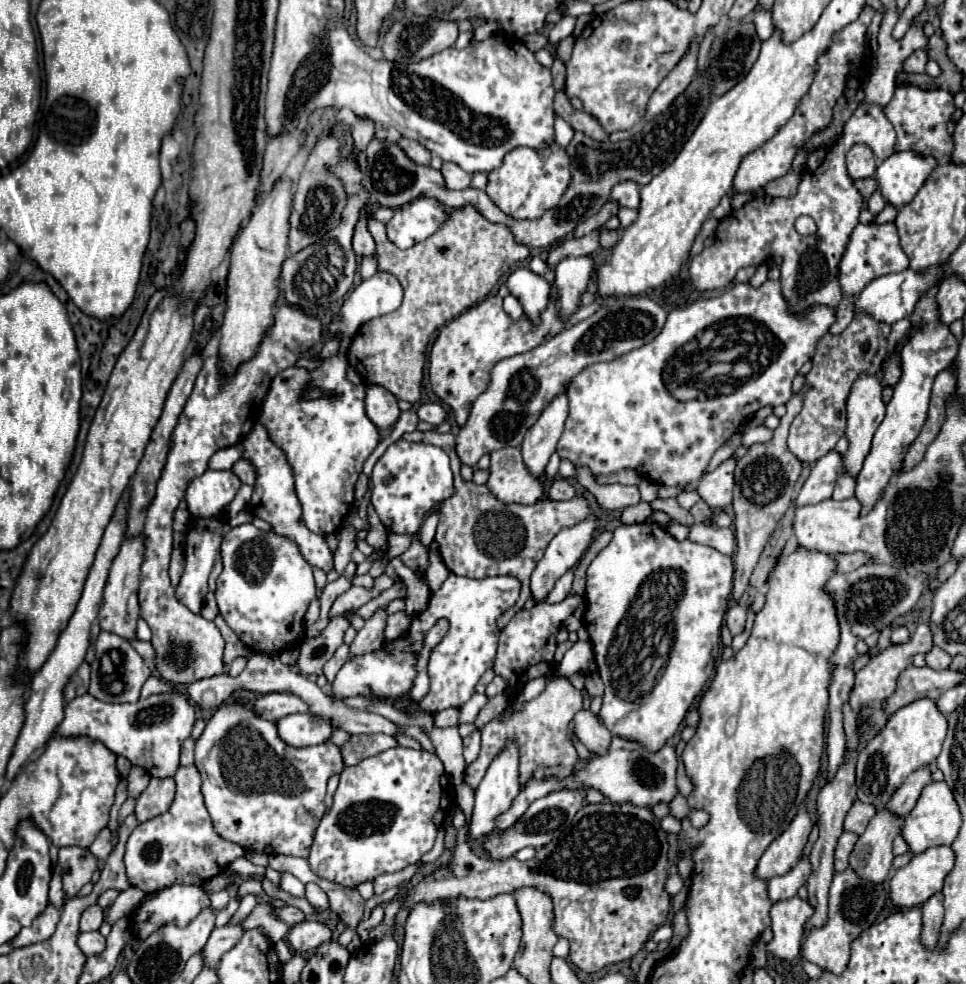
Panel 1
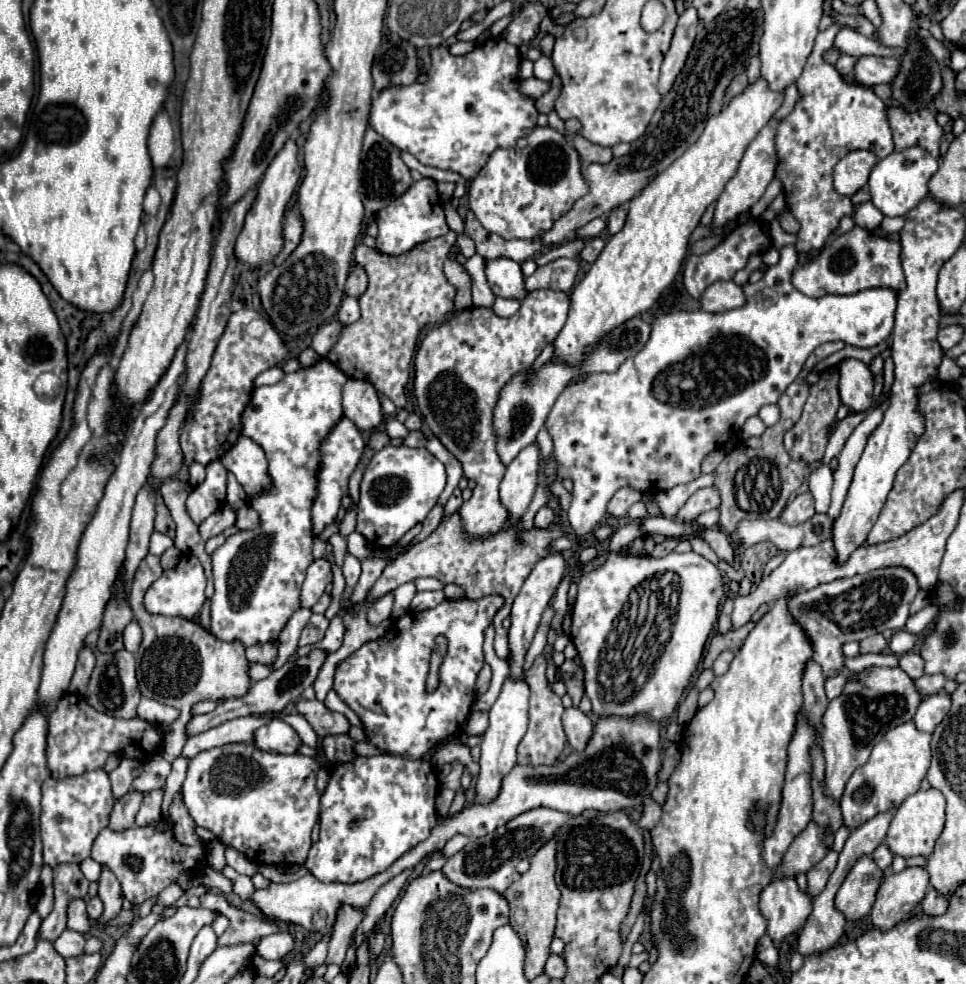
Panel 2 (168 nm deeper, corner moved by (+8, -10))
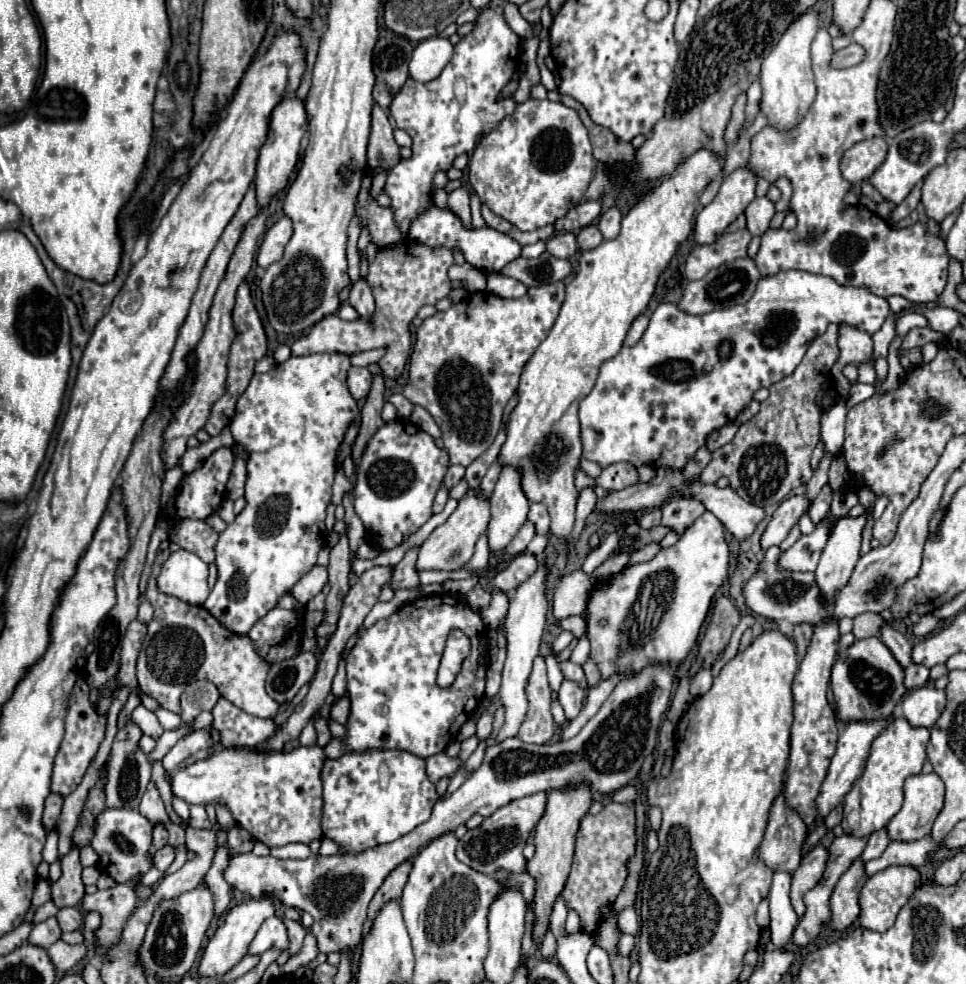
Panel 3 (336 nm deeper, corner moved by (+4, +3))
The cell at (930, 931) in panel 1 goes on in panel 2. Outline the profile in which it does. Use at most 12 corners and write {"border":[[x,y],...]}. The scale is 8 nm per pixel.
{"border":[[930,890],[922,900],[922,912],[928,916],[944,914],[946,898]]}

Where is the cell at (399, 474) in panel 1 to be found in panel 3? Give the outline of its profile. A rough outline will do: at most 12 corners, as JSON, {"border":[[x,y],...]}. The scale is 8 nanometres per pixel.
{"border":[[390,421],[356,467],[366,537],[394,549],[430,517],[448,453]]}

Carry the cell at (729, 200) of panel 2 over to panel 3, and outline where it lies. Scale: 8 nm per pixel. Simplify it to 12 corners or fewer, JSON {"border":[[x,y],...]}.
{"border":[[736,169],[694,223],[694,243],[718,241],[756,197],[756,173]]}

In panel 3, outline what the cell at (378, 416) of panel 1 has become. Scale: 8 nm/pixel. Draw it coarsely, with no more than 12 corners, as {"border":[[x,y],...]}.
{"border":[[350,367],[346,383],[352,397],[362,401],[370,391],[372,373]]}

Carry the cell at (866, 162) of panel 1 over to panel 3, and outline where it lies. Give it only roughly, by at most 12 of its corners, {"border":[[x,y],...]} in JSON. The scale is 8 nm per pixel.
{"border":[[884,137],[860,141],[844,153],[840,171],[858,185],[884,163]]}

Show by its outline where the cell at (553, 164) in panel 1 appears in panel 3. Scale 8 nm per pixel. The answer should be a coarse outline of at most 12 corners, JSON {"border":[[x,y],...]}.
{"border":[[518,103],[468,181],[520,231],[580,205],[596,161],[578,113]]}

